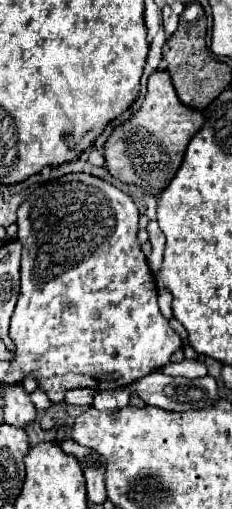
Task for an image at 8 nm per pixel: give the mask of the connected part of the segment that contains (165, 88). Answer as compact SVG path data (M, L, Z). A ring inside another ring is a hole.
M153 72L147 82L147 96L139 112L117 126L105 146L105 162L113 178L135 184L151 196L159 196L181 166L181 156L185 156L189 140L201 130L203 114L199 110L189 110L181 104L171 84L167 72Z

